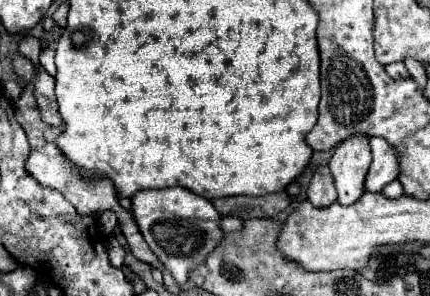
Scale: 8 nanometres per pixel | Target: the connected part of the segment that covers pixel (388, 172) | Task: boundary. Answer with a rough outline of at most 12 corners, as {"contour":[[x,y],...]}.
{"contour":[[383,137],[371,139],[373,163],[365,191],[377,193],[397,179],[397,151]]}

